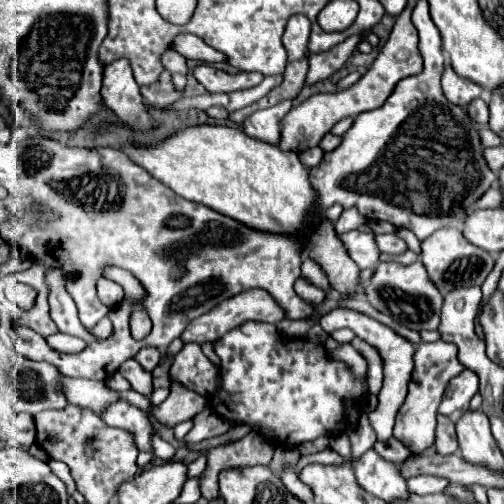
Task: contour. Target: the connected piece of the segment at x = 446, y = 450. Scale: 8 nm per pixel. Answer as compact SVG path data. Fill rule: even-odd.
M438 414L434 448L438 454L453 454L459 449L455 424L444 414Z

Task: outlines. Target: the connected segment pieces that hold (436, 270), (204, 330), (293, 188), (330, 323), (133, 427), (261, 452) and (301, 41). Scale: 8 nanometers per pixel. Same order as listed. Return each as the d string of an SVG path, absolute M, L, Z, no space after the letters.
M452 226L440 228L432 236L428 236L422 242L420 258L422 258L422 264L426 266L430 280L436 284L442 296L448 294L452 288L468 288L468 286L482 284L490 274L490 270L494 268L494 256L490 256L482 248L476 248L474 244L468 244L468 240L464 240L462 236L462 230Z
M252 288L252 290L244 290L236 296L232 296L228 300L222 300L220 304L216 304L216 308L212 308L204 316L192 320L192 324L188 324L188 328L182 332L182 340L184 342L196 342L196 344L216 342L216 338L224 336L226 332L230 332L238 324L244 324L246 320L264 320L264 322L278 324L284 318L286 318L286 312L282 312L280 304L276 304L276 300L272 298L270 292L264 292L262 288Z
M188 126L150 146L122 144L122 152L178 196L264 232L302 230L316 196L296 152L282 152L278 146L254 140L230 126Z
M334 308L330 310L328 314L324 314L320 318L320 326L324 328L324 332L332 334L334 330L338 328L350 328L356 332L358 338L366 340L368 344L376 346L380 350L380 356L384 360L384 386L378 394L378 408L374 412L368 412L368 420L378 436L378 440L386 440L388 436L392 436L392 424L394 424L394 416L400 408L400 404L404 402L404 396L406 396L406 384L410 380L410 372L414 368L414 362L412 362L412 354L414 354L414 346L410 340L406 340L404 336L396 334L390 326L374 320L372 316L368 314L362 314L358 310L350 310L350 308Z
M118 400L114 404L108 404L108 408L102 410L100 418L108 426L130 430L134 434L138 450L152 452L152 448L150 448L150 434L152 434L150 418L142 410L138 410L136 406L124 402L124 400Z
M248 432L244 438L230 442L226 446L212 448L208 452L208 466L202 474L202 496L214 500L218 496L218 474L224 468L238 468L238 466L268 466L274 456L274 448L260 436Z
M292 16L288 20L286 32L284 32L284 46L290 54L290 60L308 58L308 34L310 34L310 22L306 16Z

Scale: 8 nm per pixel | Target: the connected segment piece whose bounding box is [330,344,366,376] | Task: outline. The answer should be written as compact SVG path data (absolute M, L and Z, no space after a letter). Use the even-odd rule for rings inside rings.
M342 344L336 352L330 352L330 356L336 358L336 360L342 360L346 364L350 364L356 376L366 376L366 364L364 364L362 356L350 344Z

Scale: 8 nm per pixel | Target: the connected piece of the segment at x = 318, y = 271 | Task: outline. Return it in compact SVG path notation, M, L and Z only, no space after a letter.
M304 256L302 258L302 276L306 280L310 280L312 284L316 284L318 288L322 288L322 290L328 288L328 276L326 276L326 272L310 256Z

